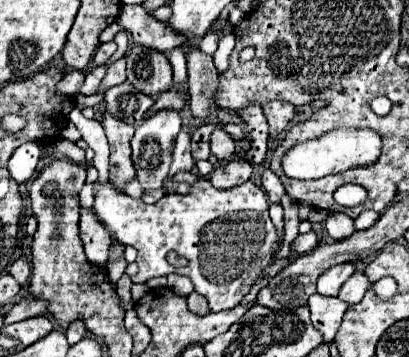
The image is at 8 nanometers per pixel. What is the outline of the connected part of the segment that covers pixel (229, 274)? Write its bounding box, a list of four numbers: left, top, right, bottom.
[93,178,277,312]

